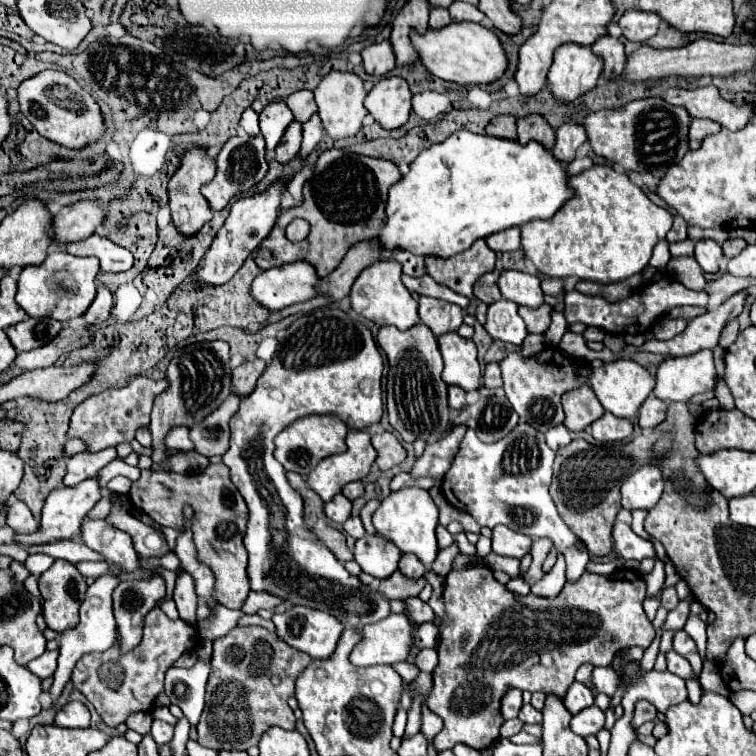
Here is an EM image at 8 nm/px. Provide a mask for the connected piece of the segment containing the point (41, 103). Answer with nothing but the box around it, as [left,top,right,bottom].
[19,69,105,149]

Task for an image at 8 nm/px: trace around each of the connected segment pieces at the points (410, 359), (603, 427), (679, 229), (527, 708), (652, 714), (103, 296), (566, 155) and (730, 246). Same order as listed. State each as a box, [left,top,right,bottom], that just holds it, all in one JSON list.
[[377,323,449,443],[591,411,633,441],[657,199,687,243],[519,705,541,723],[631,701,657,729],[83,285,113,325],[553,123,587,163],[723,239,747,259]]

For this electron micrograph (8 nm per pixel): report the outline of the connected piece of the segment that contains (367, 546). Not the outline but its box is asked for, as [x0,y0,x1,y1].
[355,535,401,579]

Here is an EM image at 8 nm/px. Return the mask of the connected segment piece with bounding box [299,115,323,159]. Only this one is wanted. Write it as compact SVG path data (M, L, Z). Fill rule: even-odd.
M313 115L313 119L309 119L309 123L303 125L303 149L299 151L301 159L307 159L307 155L317 147L317 143L321 141L321 121L317 119L317 115Z

